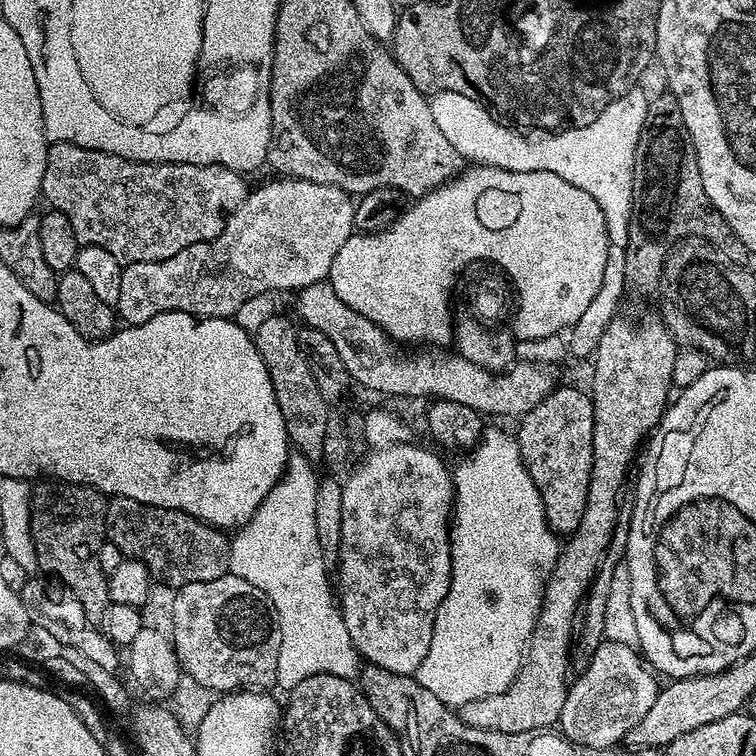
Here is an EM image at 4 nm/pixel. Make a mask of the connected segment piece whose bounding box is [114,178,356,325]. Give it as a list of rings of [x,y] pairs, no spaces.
[[[291,178],[272,179],[276,180],[262,185],[257,192],[255,189],[256,212],[250,213],[248,220],[229,219],[218,238],[194,242],[194,246],[178,250],[174,258],[127,265],[122,271],[122,287],[114,306],[119,319],[125,325],[141,324],[163,312],[232,318],[242,302],[250,302],[250,298],[255,296],[284,292],[287,288],[299,290],[327,281],[334,254],[338,254],[338,250],[342,250],[342,242],[354,234],[356,205],[353,197],[333,184]]]

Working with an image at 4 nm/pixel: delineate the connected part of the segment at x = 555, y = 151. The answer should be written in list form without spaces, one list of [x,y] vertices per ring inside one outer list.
[[[631,88],[626,95],[606,106],[590,125],[566,128],[563,132],[536,138],[540,140],[527,140],[524,137],[527,135],[501,122],[474,98],[466,98],[466,94],[438,92],[431,97],[430,103],[438,130],[446,134],[446,142],[450,142],[450,146],[454,146],[465,161],[511,172],[546,170],[550,174],[558,174],[558,178],[566,178],[570,186],[586,190],[586,194],[590,194],[590,198],[594,198],[602,210],[609,245],[613,249],[623,250],[629,238],[636,146],[650,101],[642,88]]]

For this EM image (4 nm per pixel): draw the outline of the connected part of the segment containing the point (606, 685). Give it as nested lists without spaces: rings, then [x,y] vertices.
[[[605,640],[598,646],[598,650],[594,650],[590,662],[577,676],[580,677],[571,681],[558,721],[562,735],[576,744],[591,748],[619,745],[629,730],[638,726],[646,710],[654,706],[658,691],[657,677],[650,671],[641,653],[631,644]]]

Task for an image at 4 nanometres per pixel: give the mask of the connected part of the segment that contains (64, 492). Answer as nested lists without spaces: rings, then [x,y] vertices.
[[[40,482],[32,494],[30,530],[36,568],[71,591],[82,604],[88,623],[95,626],[99,625],[102,614],[106,614],[110,602],[108,578],[99,562],[100,547],[106,542],[104,523],[107,509],[108,500],[104,493],[87,484]]]

